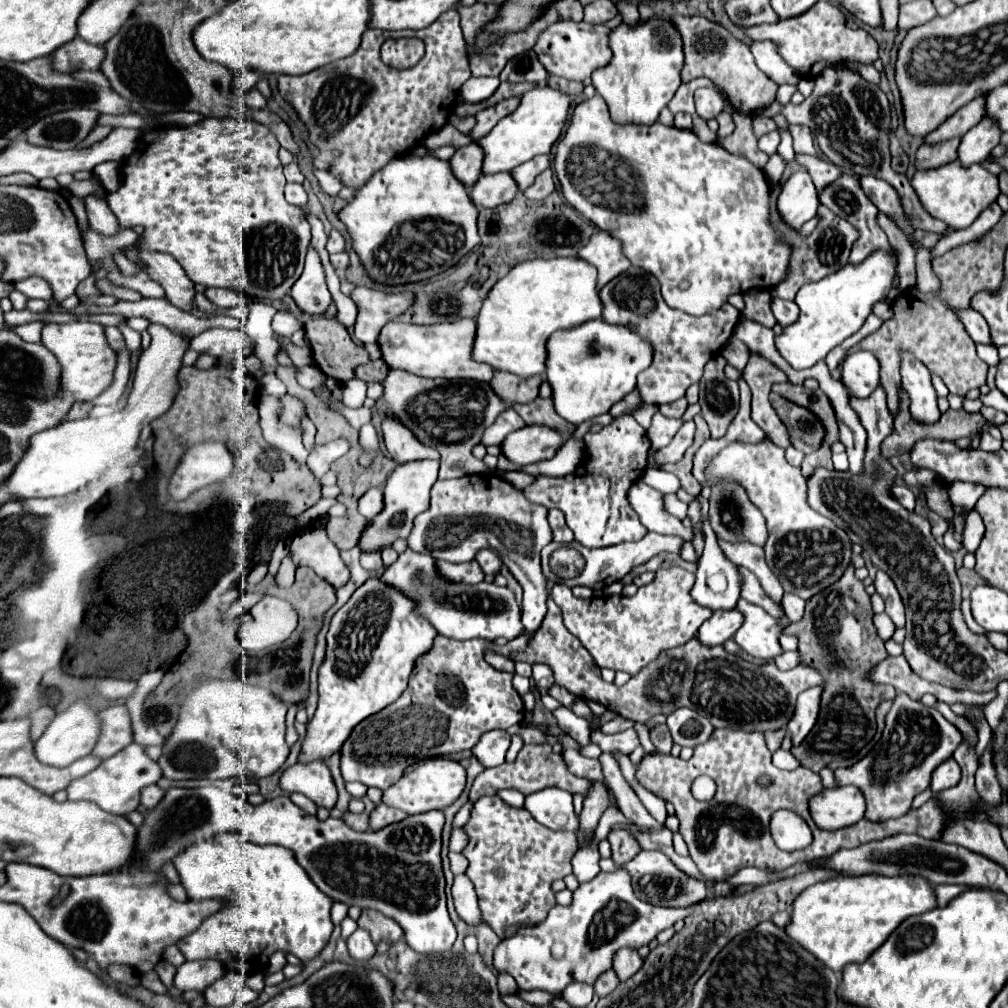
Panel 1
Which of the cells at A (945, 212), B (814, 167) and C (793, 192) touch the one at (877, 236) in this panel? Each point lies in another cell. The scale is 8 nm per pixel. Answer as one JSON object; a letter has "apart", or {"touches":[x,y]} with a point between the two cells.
{"A":"apart","B":{"touches":[831,183]},"C":{"touches":[819,198]}}

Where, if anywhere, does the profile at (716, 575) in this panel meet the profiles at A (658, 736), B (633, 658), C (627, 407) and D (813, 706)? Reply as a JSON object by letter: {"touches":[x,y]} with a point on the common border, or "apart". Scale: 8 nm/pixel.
{"A":"apart","B":{"touches":[696,601]},"C":"apart","D":"apart"}

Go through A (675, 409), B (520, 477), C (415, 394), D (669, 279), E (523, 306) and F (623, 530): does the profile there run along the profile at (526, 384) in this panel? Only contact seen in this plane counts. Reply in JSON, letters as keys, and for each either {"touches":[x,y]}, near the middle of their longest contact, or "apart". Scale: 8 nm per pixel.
{"A":"apart","B":"apart","C":{"touches":[498,395]},"D":"apart","E":{"touches":[520,375]},"F":"apart"}

